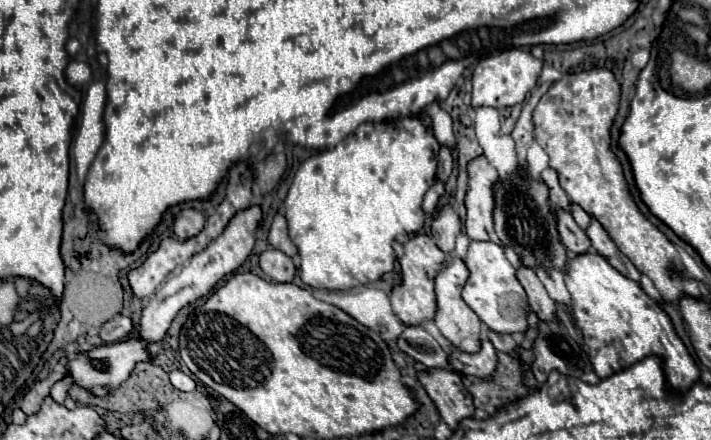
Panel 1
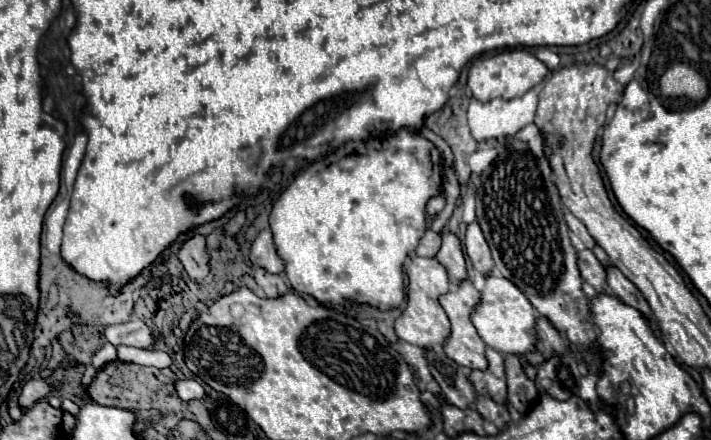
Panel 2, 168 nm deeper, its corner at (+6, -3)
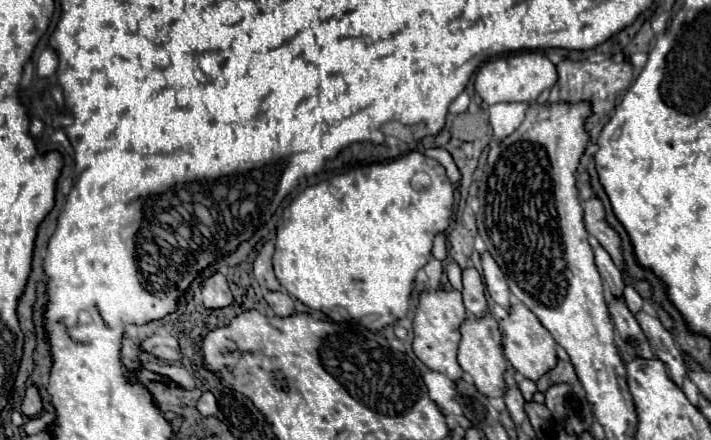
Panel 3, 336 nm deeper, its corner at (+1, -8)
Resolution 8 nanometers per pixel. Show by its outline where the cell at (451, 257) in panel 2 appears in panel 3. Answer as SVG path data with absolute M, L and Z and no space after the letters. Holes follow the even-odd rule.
M467 266L463 270L463 290L461 290L461 294L463 294L463 304L465 304L467 312L473 314L473 316L481 316L481 312L485 312L485 308L487 308L483 290L485 288L483 288L479 272L473 266Z

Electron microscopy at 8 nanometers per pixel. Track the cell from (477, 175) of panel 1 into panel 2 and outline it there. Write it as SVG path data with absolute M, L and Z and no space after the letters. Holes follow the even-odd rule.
M474 221L468 225L468 231L466 231L466 253L472 261L472 265L476 267L476 271L482 275L482 277L488 277L494 269L494 261L492 261L492 255L490 255L490 247L480 231L480 225Z

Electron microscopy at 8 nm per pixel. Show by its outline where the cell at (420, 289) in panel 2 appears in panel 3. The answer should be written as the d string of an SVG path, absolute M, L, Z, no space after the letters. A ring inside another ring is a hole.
M441 288L421 290L419 306L417 306L417 312L413 318L413 332L415 332L413 352L427 368L443 372L451 380L459 380L463 374L463 370L457 362L457 344L461 338L459 326L461 326L461 320L465 320L465 316L467 316L467 312L465 312L465 306L461 300L461 292L455 292L455 290L445 292Z

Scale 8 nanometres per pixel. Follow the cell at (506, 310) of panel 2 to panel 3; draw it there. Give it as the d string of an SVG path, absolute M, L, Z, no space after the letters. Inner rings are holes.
M521 302L513 304L509 308L509 316L505 320L499 320L499 328L501 328L501 336L503 336L501 346L503 346L505 358L525 378L537 380L537 376L543 376L557 362L553 336L549 336L549 332L545 332L543 324L537 320L537 316L533 316L533 312L529 312L529 308L525 308L525 304L521 304Z

